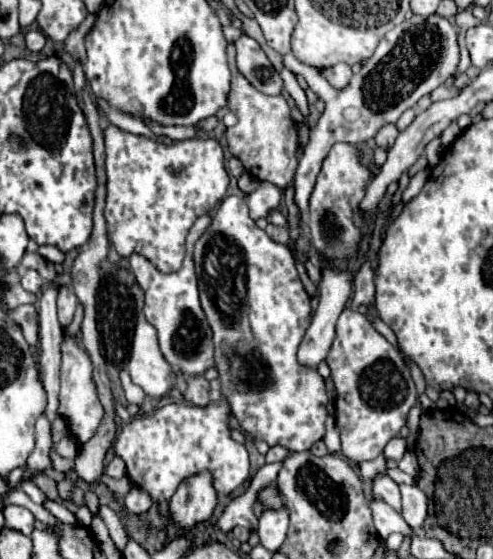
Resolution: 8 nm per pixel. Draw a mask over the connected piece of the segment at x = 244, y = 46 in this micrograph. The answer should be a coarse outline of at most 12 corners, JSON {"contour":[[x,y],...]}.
{"contour":[[241,35],[237,67],[265,95],[279,95],[283,81],[261,45]]}

